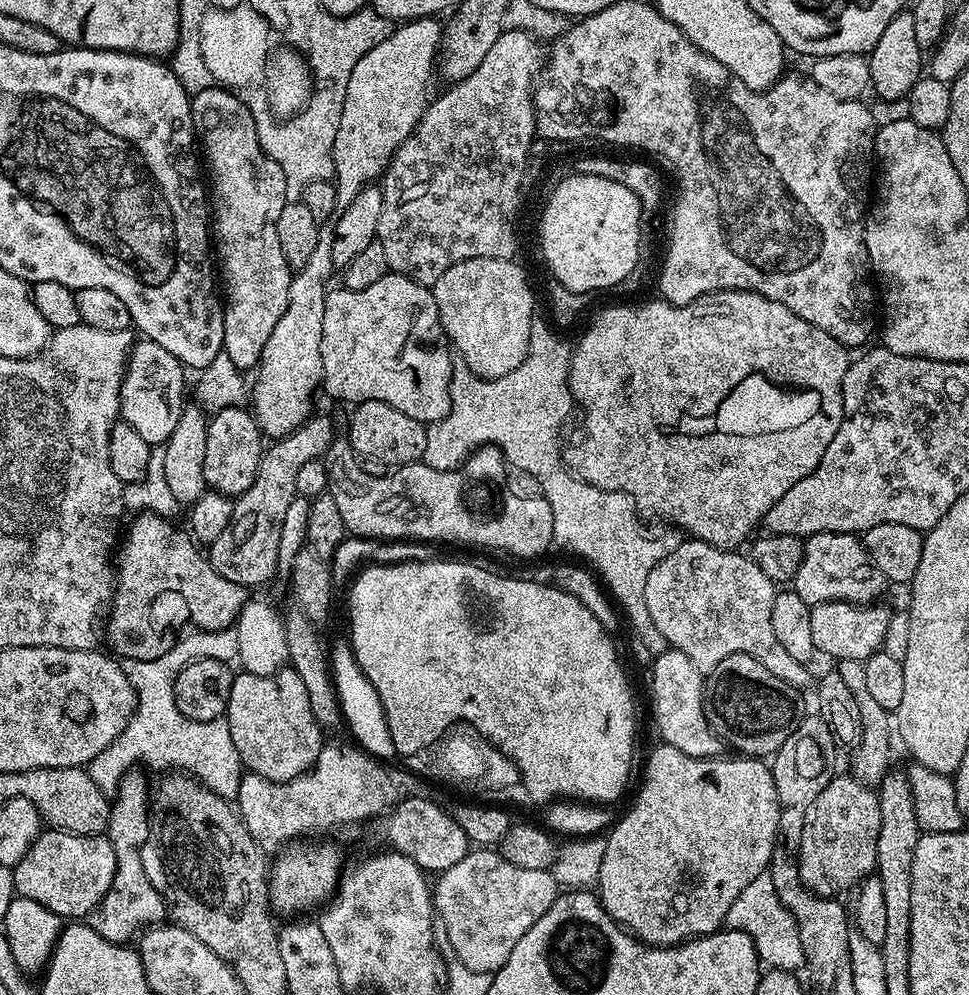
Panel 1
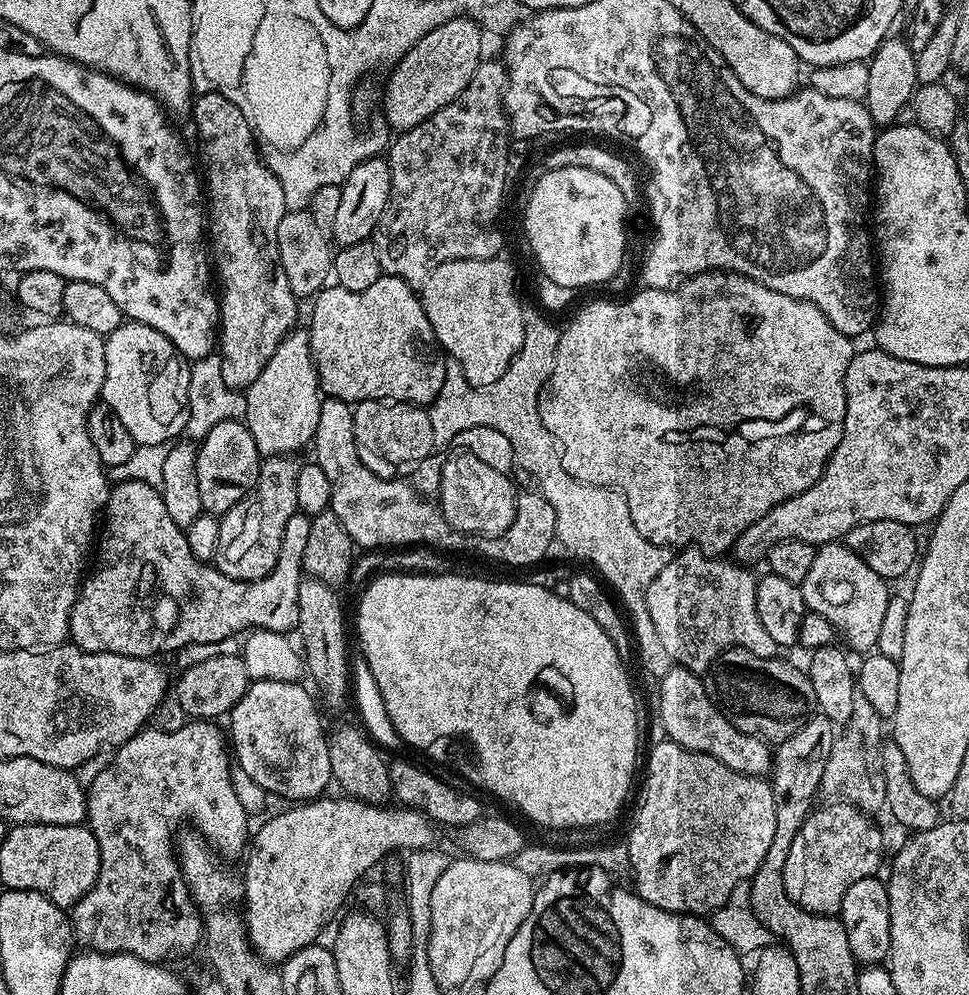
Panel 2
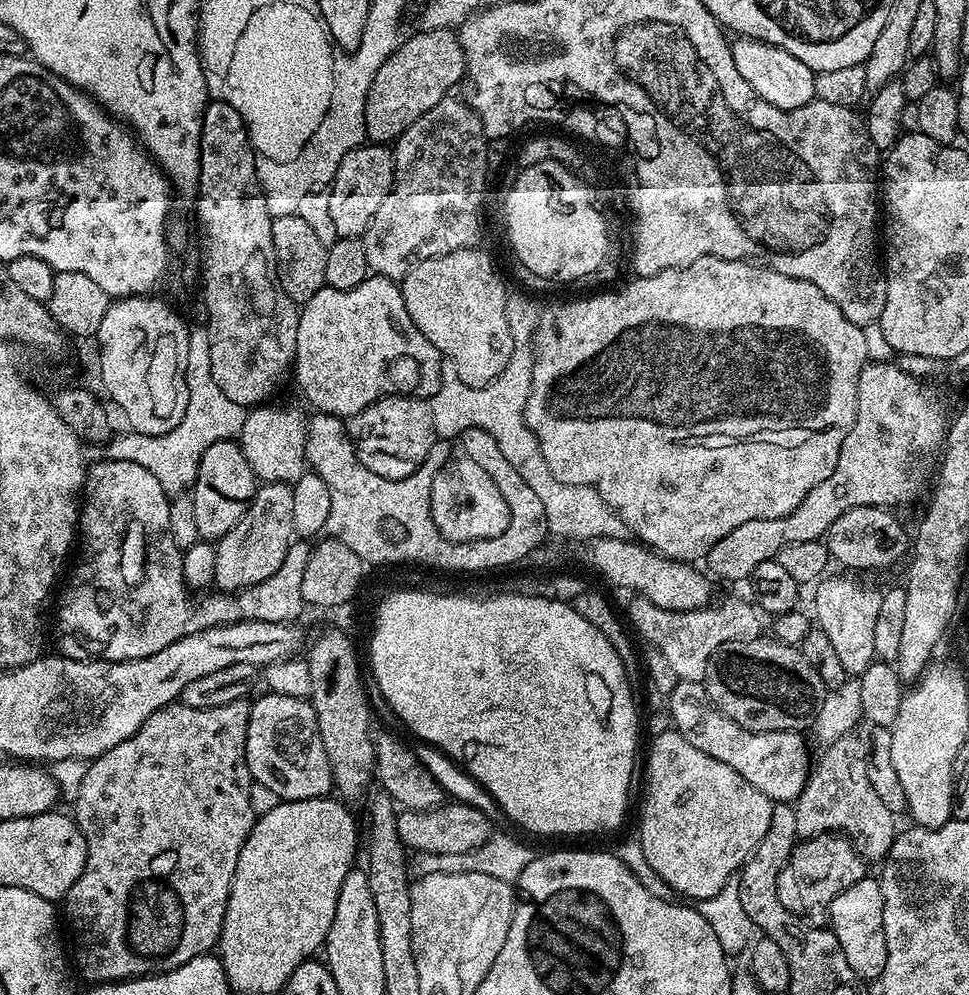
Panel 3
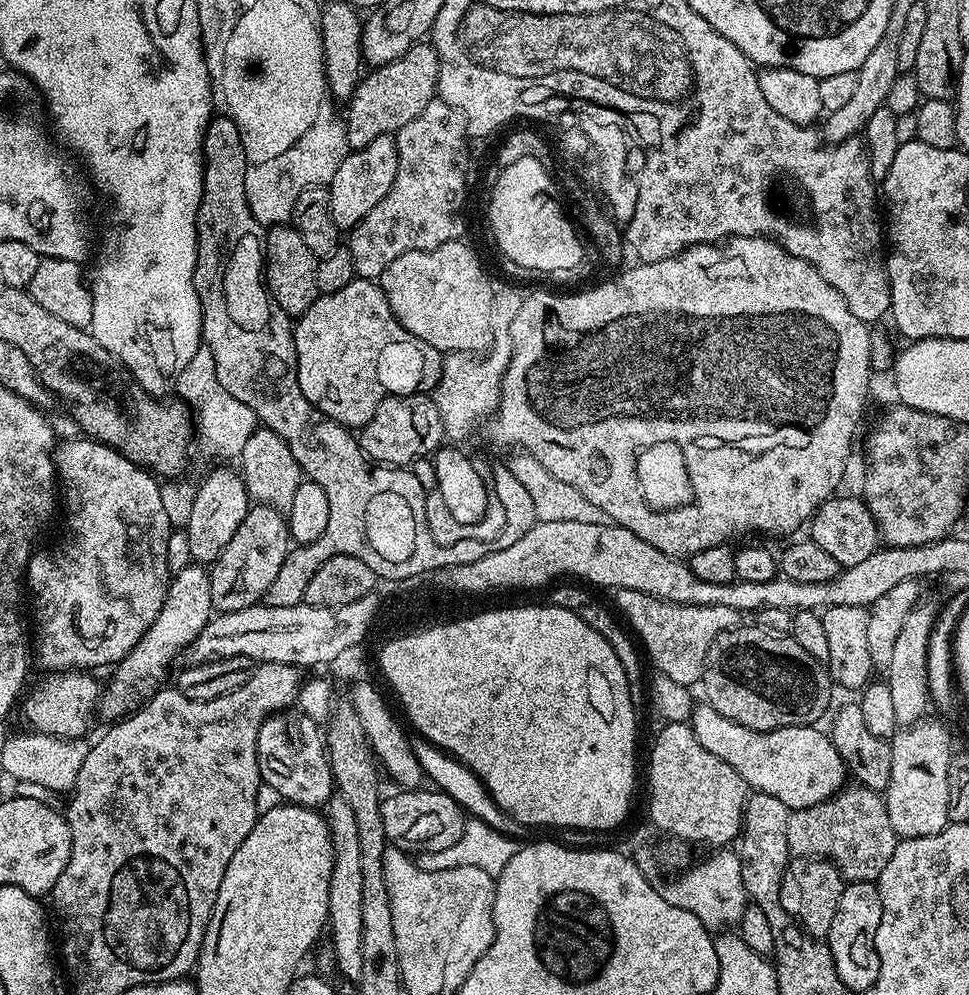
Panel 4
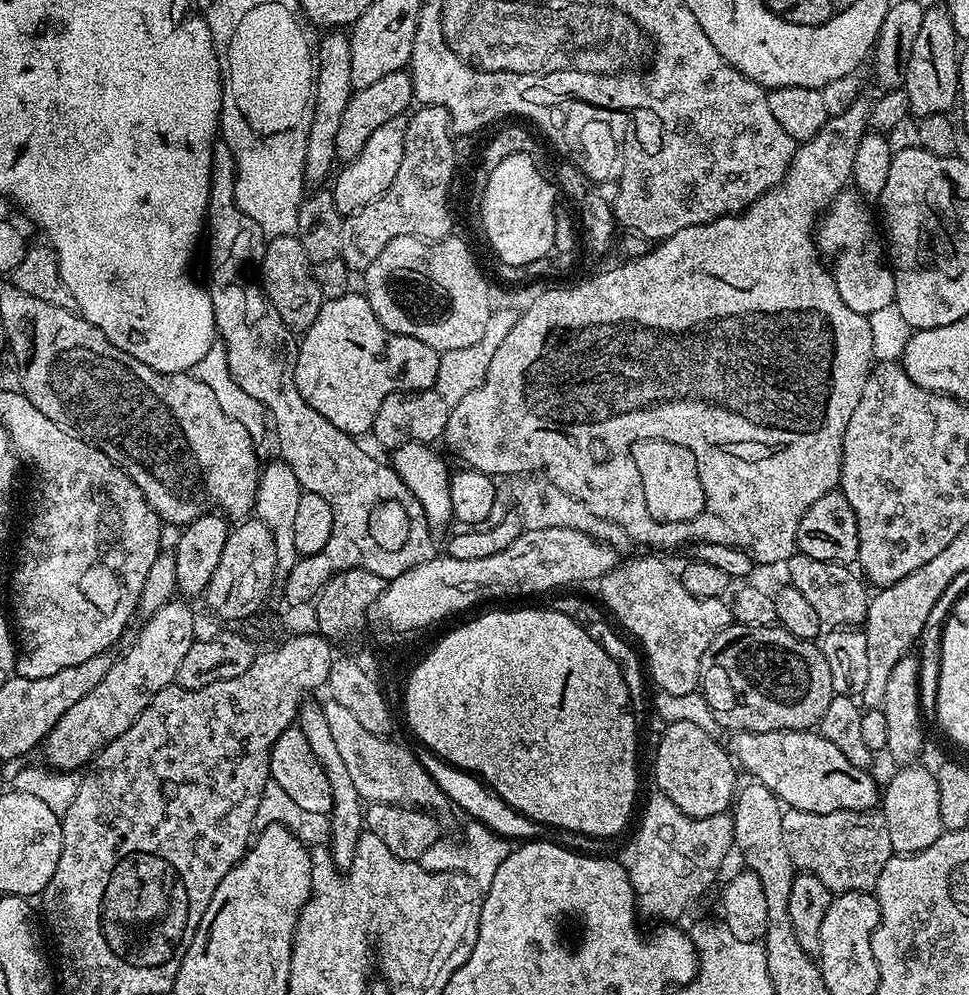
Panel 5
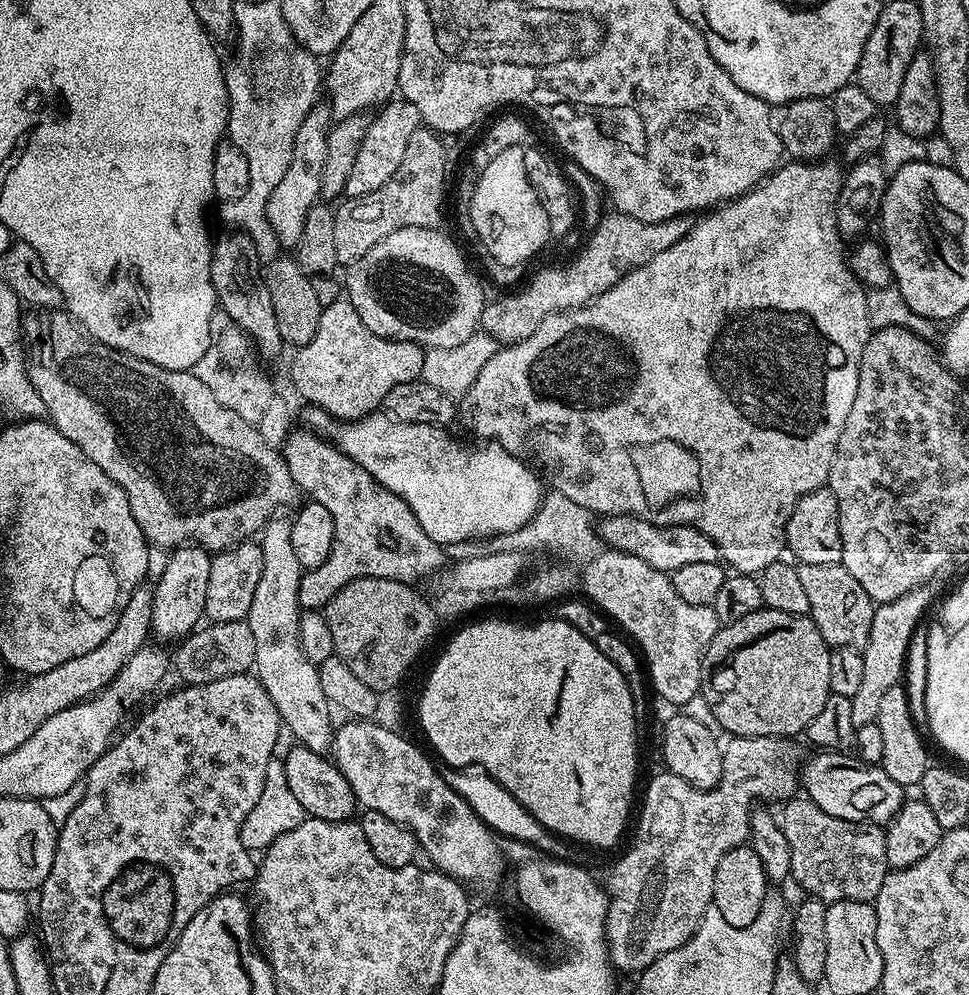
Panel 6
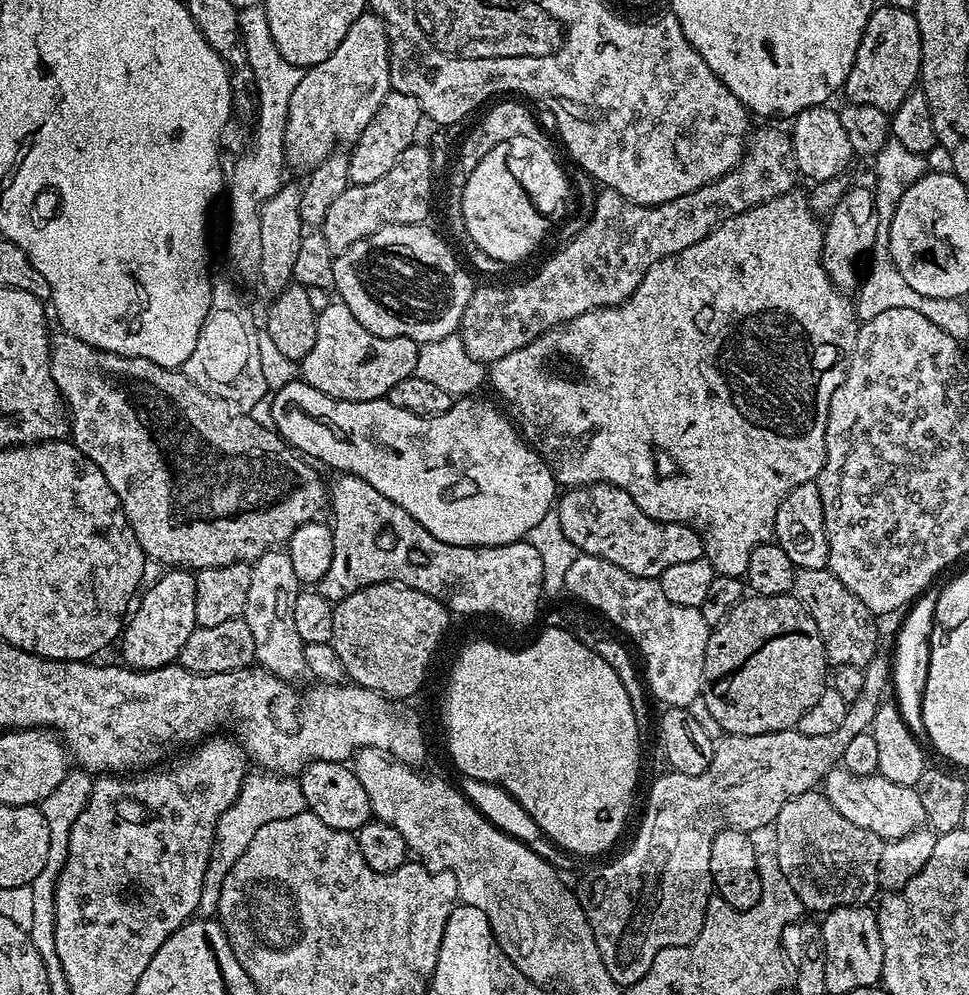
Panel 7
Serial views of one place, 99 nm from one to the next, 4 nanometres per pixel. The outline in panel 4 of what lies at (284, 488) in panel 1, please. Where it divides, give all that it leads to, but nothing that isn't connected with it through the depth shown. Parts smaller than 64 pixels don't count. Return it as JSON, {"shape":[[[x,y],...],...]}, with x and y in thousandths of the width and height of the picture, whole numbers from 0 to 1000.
{"shape":[[[267,506],[257,510],[254,521],[241,533],[241,541],[217,568],[217,601],[224,616],[254,613],[276,600],[295,557],[299,554],[297,525],[292,514]]]}

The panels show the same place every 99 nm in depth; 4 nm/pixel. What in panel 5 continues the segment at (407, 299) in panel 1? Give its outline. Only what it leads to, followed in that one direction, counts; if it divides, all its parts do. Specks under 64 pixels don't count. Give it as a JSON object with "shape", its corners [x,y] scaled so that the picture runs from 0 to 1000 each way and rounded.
{"shape":[[[358,295],[335,302],[332,312],[328,312],[328,320],[324,320],[324,324],[309,339],[303,384],[308,388],[308,396],[312,396],[312,400],[316,400],[316,404],[324,408],[332,420],[336,420],[336,424],[345,424],[349,432],[372,440],[375,434],[383,435],[390,408],[394,408],[402,396],[449,391],[453,363],[454,355],[440,348],[440,344],[398,332],[398,328],[390,324],[386,312],[382,312],[379,297]]]}

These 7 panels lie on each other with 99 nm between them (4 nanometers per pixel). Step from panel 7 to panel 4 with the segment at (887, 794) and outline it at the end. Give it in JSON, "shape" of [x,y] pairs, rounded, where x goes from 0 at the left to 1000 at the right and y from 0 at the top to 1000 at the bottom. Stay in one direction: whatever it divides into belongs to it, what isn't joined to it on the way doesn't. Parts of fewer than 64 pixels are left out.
{"shape":[[[729,706],[719,707],[715,711],[712,727],[720,746],[724,746],[724,750],[729,750],[729,754],[733,754],[737,762],[745,762],[745,766],[757,770],[757,774],[762,774],[762,778],[771,786],[773,793],[803,802],[803,806],[807,806],[815,814],[847,808],[849,804],[862,800],[872,791],[873,773],[869,762],[859,748],[858,739],[850,737],[849,740],[844,734],[845,731],[815,730],[814,732],[800,732],[798,736],[779,736],[741,718],[741,714],[737,714],[737,710]]]}

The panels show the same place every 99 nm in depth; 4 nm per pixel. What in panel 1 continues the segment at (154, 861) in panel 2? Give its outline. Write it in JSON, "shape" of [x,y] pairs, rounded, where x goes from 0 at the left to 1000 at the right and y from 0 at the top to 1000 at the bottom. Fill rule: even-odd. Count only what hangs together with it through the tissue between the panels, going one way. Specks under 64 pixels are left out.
{"shape":[[[144,774],[132,776],[124,784],[118,803],[111,814],[109,839],[114,850],[118,850],[120,877],[114,894],[105,907],[95,916],[93,928],[97,936],[119,949],[131,950],[139,946],[142,939],[166,928],[171,921],[171,905],[165,902],[149,873],[149,860],[144,855],[155,844],[155,784]],[[137,944],[137,945],[136,945]]]}

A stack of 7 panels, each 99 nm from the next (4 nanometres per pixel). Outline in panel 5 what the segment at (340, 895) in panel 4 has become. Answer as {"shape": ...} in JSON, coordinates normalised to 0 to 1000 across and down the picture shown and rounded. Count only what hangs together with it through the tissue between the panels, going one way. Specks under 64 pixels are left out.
{"shape":[[[311,707],[308,717],[308,730],[314,738],[316,744],[320,746],[322,757],[328,762],[332,774],[336,774],[336,782],[341,782],[341,794],[343,795],[343,814],[341,823],[337,825],[338,836],[343,839],[341,855],[343,865],[348,872],[357,874],[365,866],[367,855],[369,854],[369,842],[378,835],[376,817],[378,815],[377,805],[372,803],[369,793],[361,782],[361,777],[356,769],[355,763],[349,754],[349,749],[345,747],[345,741],[341,735],[341,729],[336,726],[336,718],[329,707]]]}

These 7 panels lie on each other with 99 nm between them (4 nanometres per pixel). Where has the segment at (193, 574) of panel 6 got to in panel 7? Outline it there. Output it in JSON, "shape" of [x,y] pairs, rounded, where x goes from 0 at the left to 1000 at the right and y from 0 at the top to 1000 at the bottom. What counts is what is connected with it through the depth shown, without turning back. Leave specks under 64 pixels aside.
{"shape":[[[179,570],[159,585],[159,589],[148,592],[138,614],[131,620],[122,643],[122,651],[128,658],[127,666],[143,674],[159,673],[185,664],[192,641],[202,632],[200,621],[200,593],[202,581],[197,574]]]}

